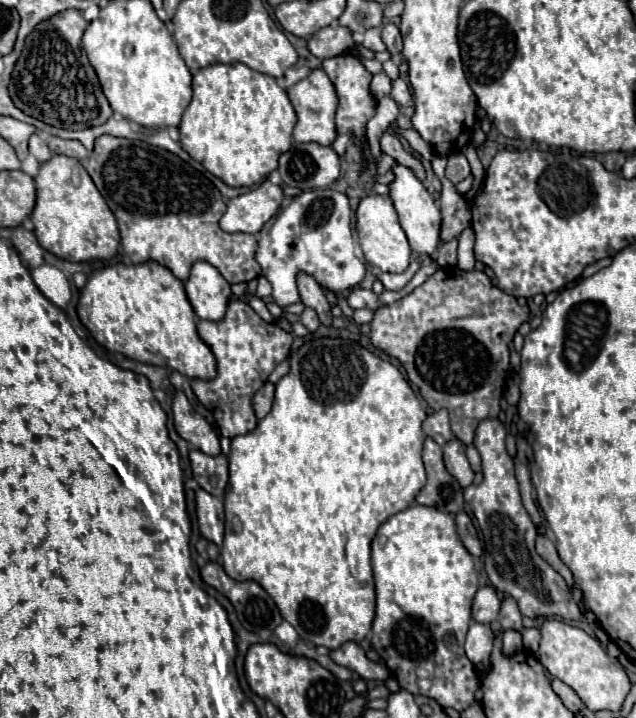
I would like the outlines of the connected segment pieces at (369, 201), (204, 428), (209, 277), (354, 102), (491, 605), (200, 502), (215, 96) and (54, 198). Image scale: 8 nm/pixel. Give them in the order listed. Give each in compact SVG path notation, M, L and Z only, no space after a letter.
M382 195L364 197L356 211L356 227L358 227L360 247L370 265L376 265L380 271L388 271L388 273L402 273L408 267L412 251L406 233L398 223L398 213L390 197L382 197Z
M176 391L172 411L174 411L174 427L184 441L188 441L192 447L196 447L206 455L212 457L220 455L218 435L212 431L208 421L192 409L192 405L188 403L182 391Z
M198 261L186 281L186 295L198 319L220 321L230 301L230 285L216 267L206 261Z
M350 53L340 55L340 57L332 57L324 61L324 71L328 69L328 77L336 87L338 93L338 111L336 111L336 129L340 133L354 133L354 135L362 135L366 131L366 121L374 115L374 97L370 93L370 79L372 75L364 69L364 65Z
M480 587L472 603L472 619L484 625L490 625L492 621L496 621L500 613L500 605L502 603L494 587Z
M202 489L196 491L196 513L200 523L200 533L222 547L224 537L224 503L220 497L214 497Z
M216 63L200 69L194 75L192 91L192 103L184 111L182 123L178 127L182 149L230 187L252 187L266 179L278 167L278 157L290 149L292 129L296 125L294 107L286 91L278 87L276 79L258 73L244 63Z
M52 155L50 161L40 165L40 173L36 177L36 207L32 211L32 223L38 243L64 261L108 261L116 255L120 245L114 213L108 209L86 169L76 159L66 155Z

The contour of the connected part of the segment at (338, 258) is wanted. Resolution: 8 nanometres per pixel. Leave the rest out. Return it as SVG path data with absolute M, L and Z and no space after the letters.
M314 189L314 191L300 193L296 197L286 197L278 215L262 227L258 249L256 249L256 261L262 267L262 275L272 283L272 299L280 307L288 307L300 301L298 273L306 273L314 277L322 289L328 289L332 293L352 291L364 281L368 271L364 259L356 255L356 241L350 231L350 213L352 213L350 201L344 193L334 189Z

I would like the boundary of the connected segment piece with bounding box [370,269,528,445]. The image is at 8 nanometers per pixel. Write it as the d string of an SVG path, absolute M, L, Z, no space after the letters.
M438 269L408 297L392 305L384 305L374 313L370 323L370 341L376 349L402 363L410 383L418 387L422 399L434 411L448 409L454 437L464 445L472 445L478 425L484 419L496 419L500 413L500 397L510 371L508 343L524 321L528 321L528 307L520 307L512 295L494 287L486 273Z

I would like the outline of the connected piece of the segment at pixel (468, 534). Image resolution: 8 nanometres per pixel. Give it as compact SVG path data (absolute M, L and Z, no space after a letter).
M464 511L456 515L456 531L458 531L458 537L460 537L460 541L464 543L464 547L466 547L474 557L480 557L480 555L482 555L482 545L480 545L476 527L472 525L470 517L468 517Z

